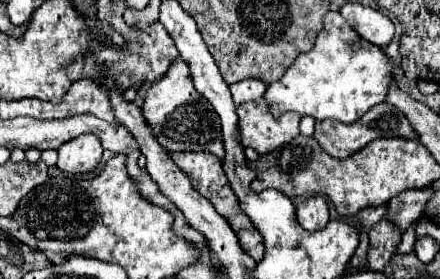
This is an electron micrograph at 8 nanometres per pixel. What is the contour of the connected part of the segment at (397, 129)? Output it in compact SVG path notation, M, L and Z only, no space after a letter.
M386 102L370 108L370 112L366 116L362 116L360 120L356 120L354 124L340 124L336 120L320 120L320 122L316 122L316 130L314 130L314 138L318 140L318 144L334 158L348 158L354 152L362 150L368 142L372 142L376 138L388 138L388 136L416 138L416 132L412 130L408 118L398 108L394 108L392 104L386 104Z

